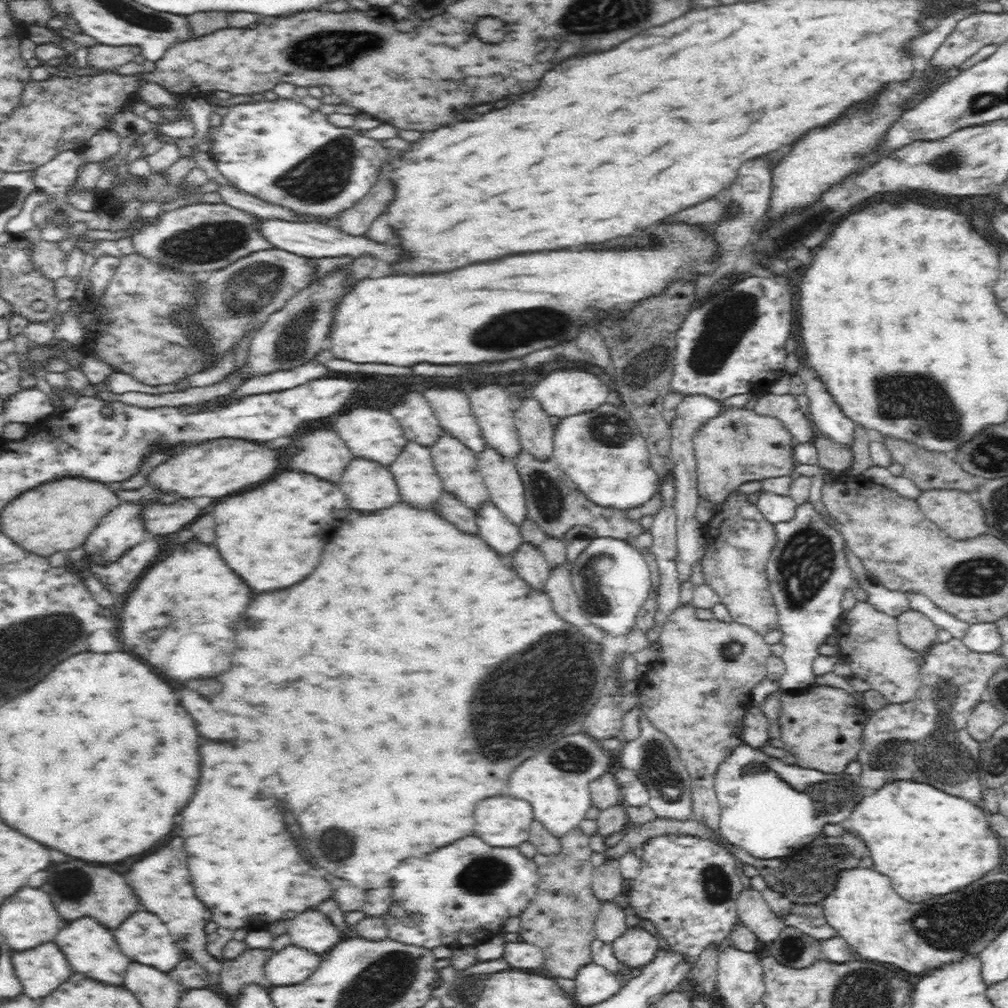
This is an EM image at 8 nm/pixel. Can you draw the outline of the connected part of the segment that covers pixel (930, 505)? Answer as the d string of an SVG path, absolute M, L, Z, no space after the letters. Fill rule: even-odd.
M960 490L922 491L915 499L924 516L954 540L989 535L984 509L977 497Z

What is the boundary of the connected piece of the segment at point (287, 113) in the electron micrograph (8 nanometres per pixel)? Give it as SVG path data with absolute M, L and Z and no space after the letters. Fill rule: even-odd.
M279 97L228 107L220 126L213 127L206 140L212 144L211 156L216 167L230 184L266 202L294 209L296 213L320 217L336 216L364 198L376 184L389 153L381 141L351 128L330 124L327 115L306 107L298 99Z

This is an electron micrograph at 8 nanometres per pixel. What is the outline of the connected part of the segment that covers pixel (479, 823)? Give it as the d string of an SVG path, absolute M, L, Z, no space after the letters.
M496 796L476 806L476 834L496 847L518 847L528 841L528 830L534 820L530 802Z

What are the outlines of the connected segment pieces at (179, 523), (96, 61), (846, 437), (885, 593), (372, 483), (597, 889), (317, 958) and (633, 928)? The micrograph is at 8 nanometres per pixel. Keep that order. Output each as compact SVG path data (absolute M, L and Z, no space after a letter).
M180 497L174 504L153 503L144 510L144 521L147 531L151 535L170 534L178 532L182 528L188 528L192 522L196 522L207 508L198 506L190 498Z
M98 44L88 47L88 66L92 64L96 69L104 72L117 70L124 64L130 64L136 60L136 56L142 54L140 46L108 46Z
M815 377L805 384L805 394L810 398L808 418L814 425L818 436L851 448L856 442L856 426L846 418L840 407L832 401L825 386Z
M867 570L865 573L860 572L854 575L858 587L866 592L865 601L872 604L874 608L885 612L892 618L898 618L902 612L912 609L906 594L888 590L877 582Z
M353 458L342 474L339 487L349 508L368 514L401 502L396 481L389 469L362 458Z
M604 860L602 865L594 868L592 891L600 903L613 903L624 893L623 877L618 860Z
M289 945L272 956L265 966L272 986L294 986L310 978L320 966L322 956Z
M638 924L630 925L611 946L619 964L628 969L650 964L660 951L659 938Z

